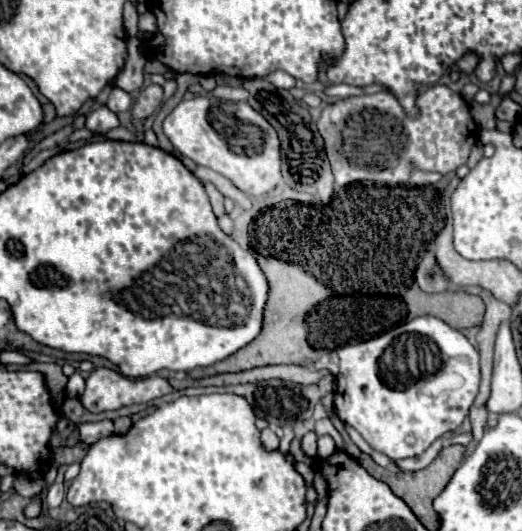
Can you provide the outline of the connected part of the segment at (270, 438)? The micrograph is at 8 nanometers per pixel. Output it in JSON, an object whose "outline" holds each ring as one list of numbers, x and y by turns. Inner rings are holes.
{"outline":[[266,428,266,430,262,430,262,444,264,444,266,450,278,450,280,440,278,440,278,436,270,428]]}

